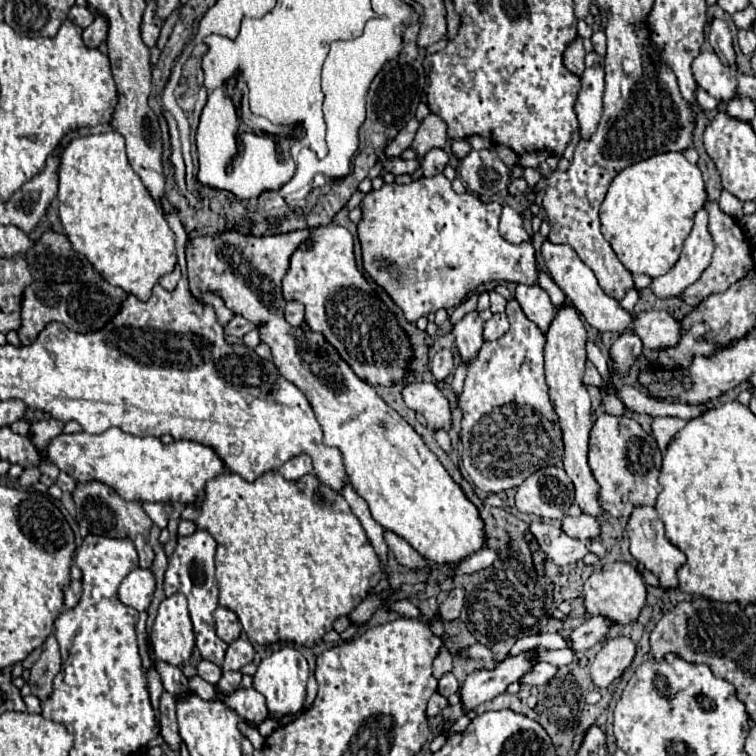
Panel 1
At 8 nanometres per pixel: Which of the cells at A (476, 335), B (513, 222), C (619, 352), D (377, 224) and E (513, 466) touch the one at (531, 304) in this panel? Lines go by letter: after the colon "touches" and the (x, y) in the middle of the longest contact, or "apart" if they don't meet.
A: apart
B: apart
C: apart
D: touches (528, 285)
E: touches (527, 317)

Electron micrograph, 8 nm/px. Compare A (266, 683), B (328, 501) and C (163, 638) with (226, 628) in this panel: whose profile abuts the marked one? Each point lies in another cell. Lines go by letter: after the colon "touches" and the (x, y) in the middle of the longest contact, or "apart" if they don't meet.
A: apart
B: touches (235, 615)
C: apart

